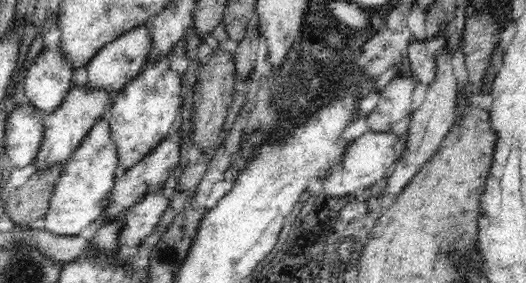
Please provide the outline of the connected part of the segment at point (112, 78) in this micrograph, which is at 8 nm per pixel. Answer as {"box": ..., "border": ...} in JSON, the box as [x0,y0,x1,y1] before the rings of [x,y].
{"box":[83,24,152,93],"border":[[[146,24],[134,26],[128,31],[113,42],[110,42],[110,44],[103,46],[92,57],[92,60],[83,66],[86,69],[88,87],[96,90],[103,88],[104,90],[119,93],[124,86],[127,86],[134,78],[137,78],[137,74],[140,74],[151,51],[152,31],[146,29]]]}

